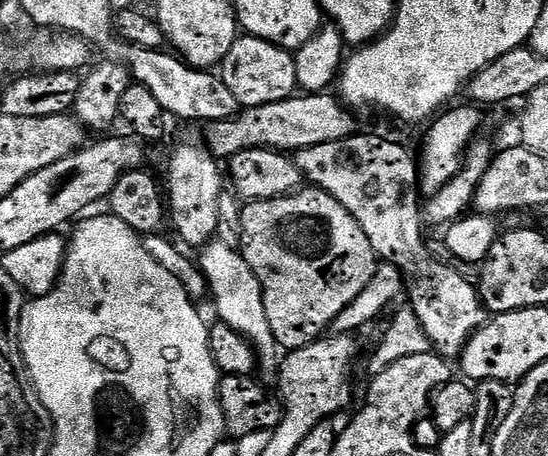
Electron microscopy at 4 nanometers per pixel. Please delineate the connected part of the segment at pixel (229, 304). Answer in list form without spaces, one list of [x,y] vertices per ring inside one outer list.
[[[212,241],[202,248],[197,255],[197,266],[207,278],[210,298],[215,298],[215,311],[218,322],[229,325],[239,335],[244,335],[251,344],[260,368],[274,372],[277,367],[277,344],[269,329],[269,317],[265,317],[265,297],[261,289],[261,281],[249,269],[238,250],[230,248],[218,241]]]

